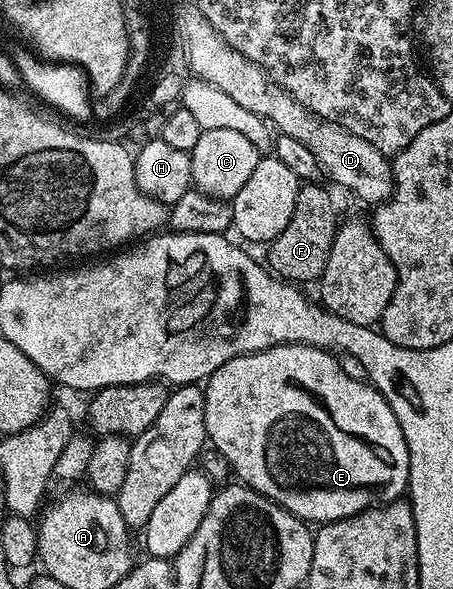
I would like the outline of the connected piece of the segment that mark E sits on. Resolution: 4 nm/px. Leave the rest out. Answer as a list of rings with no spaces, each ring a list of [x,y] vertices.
[[[279,344],[254,354],[246,354],[238,358],[230,358],[214,374],[209,376],[203,385],[204,401],[206,402],[206,434],[207,443],[220,451],[220,456],[236,471],[235,479],[241,484],[247,484],[254,491],[273,500],[298,519],[311,522],[313,525],[330,524],[333,520],[348,520],[384,504],[391,504],[407,493],[408,475],[410,474],[410,454],[406,446],[406,438],[402,434],[402,426],[398,426],[398,418],[394,418],[394,410],[382,398],[382,394],[371,384],[354,381],[343,373],[341,361],[333,353],[325,352],[322,348],[311,348],[309,344]]]

